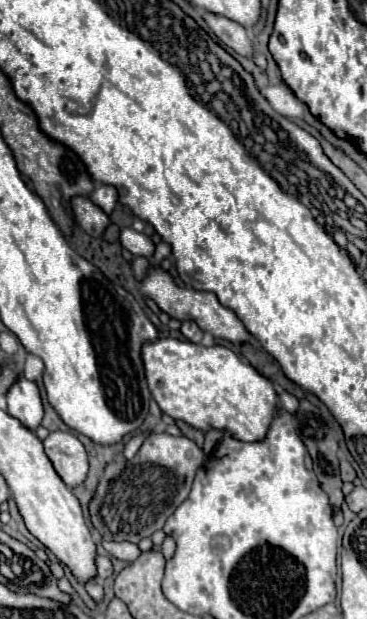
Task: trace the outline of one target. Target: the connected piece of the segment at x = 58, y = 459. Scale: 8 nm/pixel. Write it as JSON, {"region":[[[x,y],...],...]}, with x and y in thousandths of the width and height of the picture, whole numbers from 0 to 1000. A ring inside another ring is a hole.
{"region":[[[147,696],[120,712],[120,729],[136,738],[153,764],[185,787],[218,784],[240,767],[240,735],[229,719],[191,696]]]}

